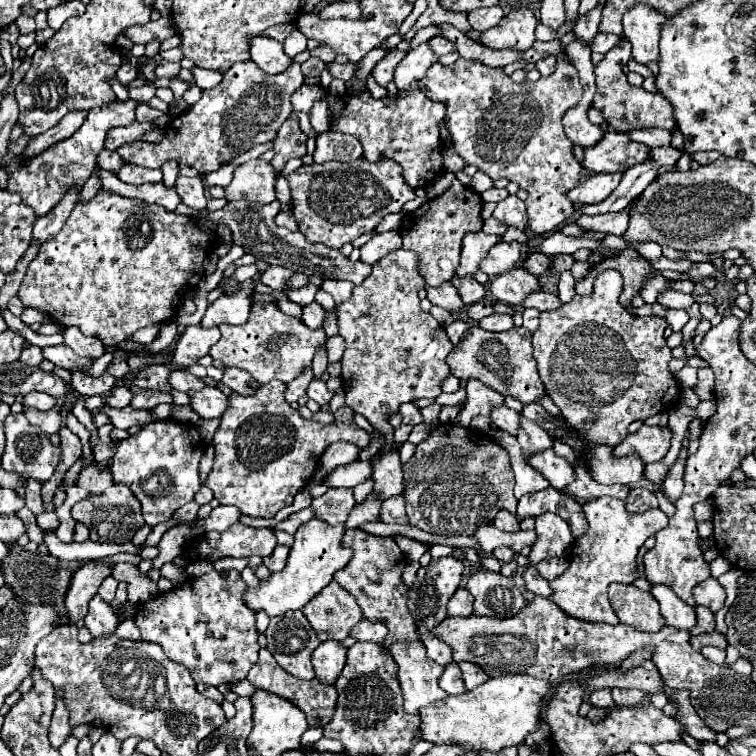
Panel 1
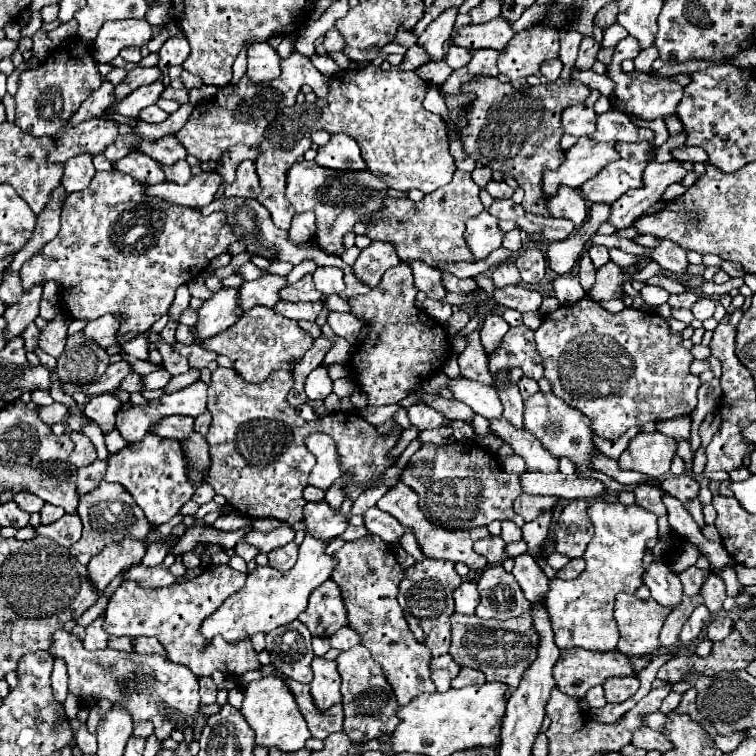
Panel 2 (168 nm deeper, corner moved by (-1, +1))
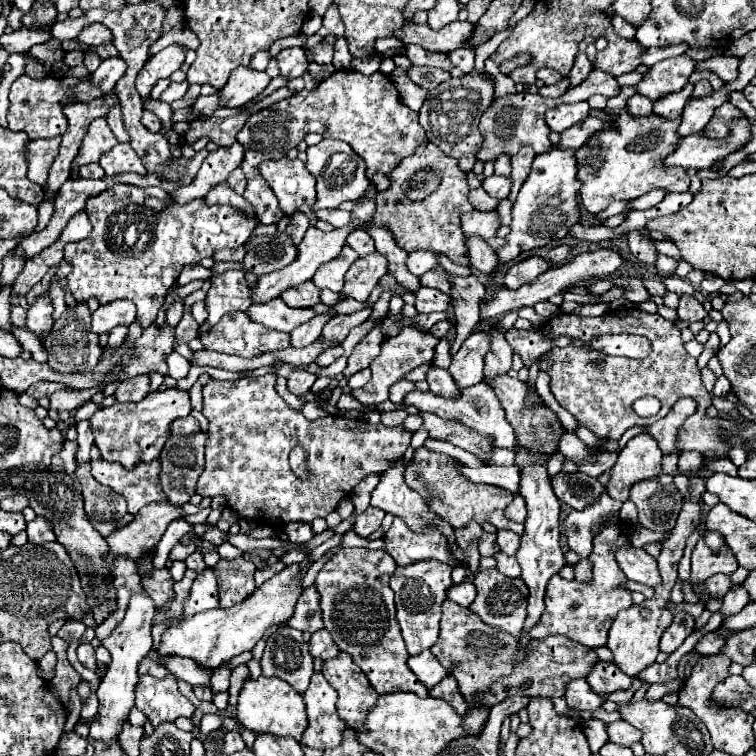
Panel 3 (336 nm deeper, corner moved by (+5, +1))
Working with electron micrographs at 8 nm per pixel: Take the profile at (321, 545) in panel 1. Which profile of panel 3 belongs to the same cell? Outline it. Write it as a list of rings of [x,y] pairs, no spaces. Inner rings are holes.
[[[290,564],[282,572],[266,580],[262,586],[258,586],[242,602],[236,602],[230,608],[206,610],[184,620],[184,624],[170,626],[162,634],[162,644],[158,648],[158,654],[160,656],[168,656],[168,654],[188,656],[206,668],[218,668],[220,664],[228,662],[232,656],[250,652],[256,646],[256,642],[264,638],[268,628],[280,626],[286,620],[290,620],[300,594],[302,594],[300,564]]]

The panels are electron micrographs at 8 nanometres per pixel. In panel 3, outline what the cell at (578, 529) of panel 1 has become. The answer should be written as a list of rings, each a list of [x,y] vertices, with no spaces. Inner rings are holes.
[[[516,494],[512,504],[506,508],[506,516],[510,520],[514,520],[514,522],[524,522],[524,518],[526,518],[526,502],[524,502],[524,498],[520,494]]]

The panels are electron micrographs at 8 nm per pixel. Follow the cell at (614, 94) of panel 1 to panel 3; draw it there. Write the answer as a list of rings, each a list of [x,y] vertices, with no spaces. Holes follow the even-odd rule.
[[[676,56],[654,64],[636,84],[638,94],[656,102],[668,94],[680,92],[688,84],[688,78],[692,74],[692,64],[694,60],[686,56]]]

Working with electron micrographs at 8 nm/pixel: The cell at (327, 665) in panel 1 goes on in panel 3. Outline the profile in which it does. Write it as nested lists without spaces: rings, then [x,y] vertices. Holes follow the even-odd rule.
[[[314,672],[308,690],[302,694],[308,714],[308,728],[302,734],[300,744],[312,748],[334,748],[342,740],[342,730],[346,724],[336,714],[338,694],[324,678],[322,672]]]

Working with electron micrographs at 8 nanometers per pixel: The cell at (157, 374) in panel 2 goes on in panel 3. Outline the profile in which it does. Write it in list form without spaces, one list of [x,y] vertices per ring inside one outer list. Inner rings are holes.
[[[140,374],[134,378],[128,378],[120,384],[120,388],[114,392],[118,402],[138,402],[150,392],[150,376]]]

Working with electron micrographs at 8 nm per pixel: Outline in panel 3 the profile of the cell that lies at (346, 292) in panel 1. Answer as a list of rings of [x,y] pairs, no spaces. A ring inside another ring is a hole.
[[[344,246],[342,254],[336,260],[330,260],[316,270],[316,274],[312,276],[312,282],[318,288],[328,288],[332,292],[340,292],[344,286],[344,274],[356,258],[358,258],[358,254],[350,246]]]

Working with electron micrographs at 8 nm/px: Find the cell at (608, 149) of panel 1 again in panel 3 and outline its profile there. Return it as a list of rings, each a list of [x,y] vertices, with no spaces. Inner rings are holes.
[[[552,148],[550,152],[536,156],[532,162],[532,170],[526,182],[522,184],[512,208],[512,224],[510,224],[512,232],[506,236],[508,244],[496,252],[500,256],[500,264],[514,260],[522,252],[562,240],[568,234],[568,228],[574,222],[578,222],[576,220],[578,190],[580,190],[580,180],[578,180],[576,150]]]

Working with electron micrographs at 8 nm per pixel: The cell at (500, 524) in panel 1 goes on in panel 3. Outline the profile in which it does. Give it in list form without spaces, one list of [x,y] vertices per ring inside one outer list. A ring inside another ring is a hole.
[[[498,530],[496,534],[498,534],[498,546],[500,546],[500,550],[504,554],[508,554],[508,556],[514,556],[518,546],[520,546],[520,536],[516,532],[512,532],[512,530]]]

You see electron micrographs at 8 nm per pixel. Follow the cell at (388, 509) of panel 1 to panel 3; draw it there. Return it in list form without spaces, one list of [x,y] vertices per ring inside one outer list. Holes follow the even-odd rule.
[[[368,508],[366,512],[362,512],[358,518],[356,518],[356,524],[354,524],[354,532],[362,538],[370,536],[372,532],[376,532],[382,524],[382,518],[384,518],[386,512],[382,512],[380,508]]]

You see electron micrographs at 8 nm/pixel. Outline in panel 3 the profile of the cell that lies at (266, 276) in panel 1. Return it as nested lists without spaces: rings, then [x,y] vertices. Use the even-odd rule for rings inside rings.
[[[304,282],[296,288],[288,288],[280,296],[288,306],[304,308],[304,306],[316,306],[320,302],[320,290],[312,282]]]

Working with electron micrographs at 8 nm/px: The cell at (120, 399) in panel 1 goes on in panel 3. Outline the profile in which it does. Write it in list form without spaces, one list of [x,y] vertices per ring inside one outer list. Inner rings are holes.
[[[80,420],[76,424],[78,430],[78,452],[76,452],[76,460],[78,464],[84,460],[90,460],[90,448],[94,444],[94,436],[92,436],[92,428],[90,428],[90,420]]]

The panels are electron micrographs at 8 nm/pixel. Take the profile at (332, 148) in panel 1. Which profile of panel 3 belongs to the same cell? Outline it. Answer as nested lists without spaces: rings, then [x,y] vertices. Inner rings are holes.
[[[322,140],[316,146],[308,146],[308,160],[306,168],[316,176],[318,184],[318,200],[312,206],[312,210],[320,208],[338,208],[344,200],[356,200],[364,194],[364,190],[370,186],[370,180],[366,178],[366,164],[356,156],[356,152],[350,148],[350,144],[342,140]]]

